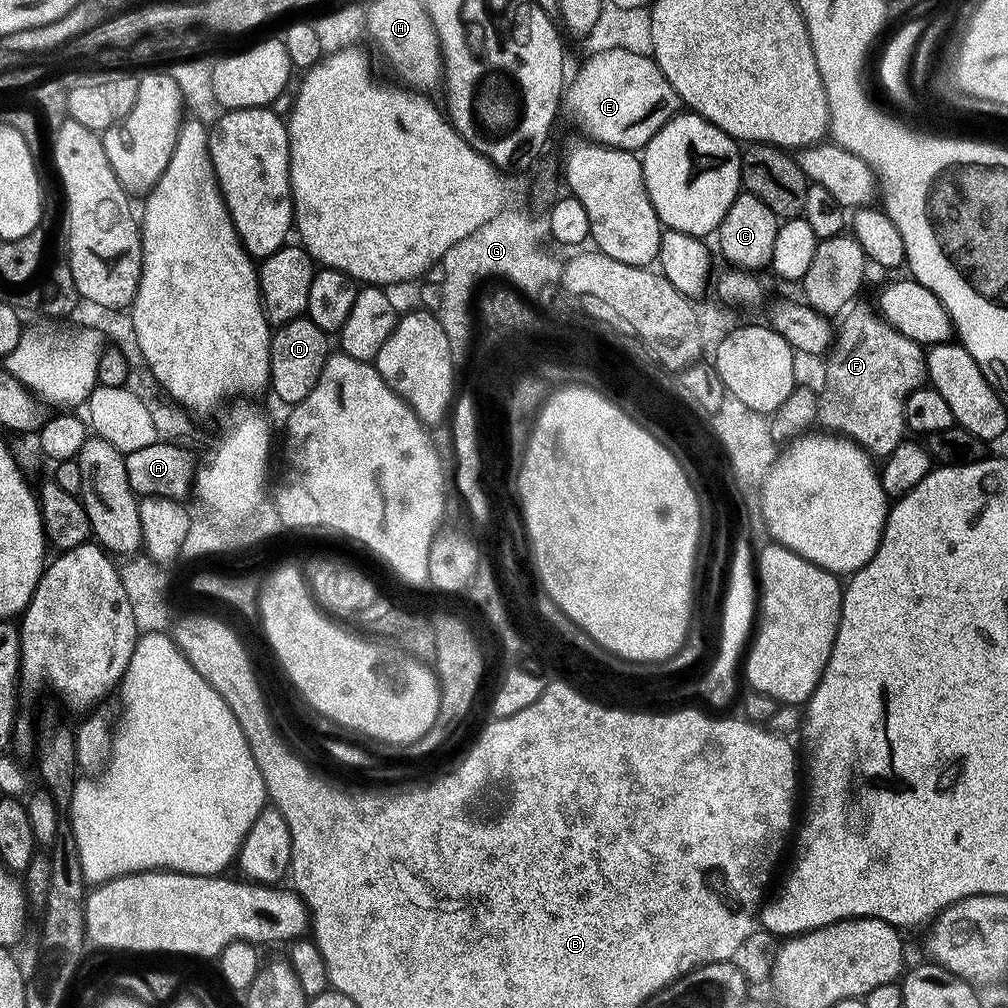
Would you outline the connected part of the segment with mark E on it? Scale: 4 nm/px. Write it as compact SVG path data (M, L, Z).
M609 46L603 48L581 66L573 80L571 77L566 88L566 112L568 108L589 141L627 152L643 150L650 138L677 115L682 101L653 57Z

